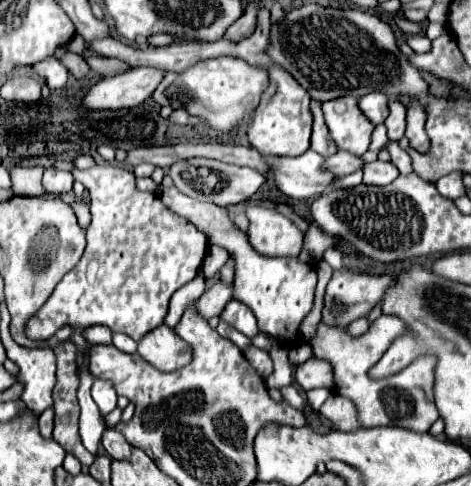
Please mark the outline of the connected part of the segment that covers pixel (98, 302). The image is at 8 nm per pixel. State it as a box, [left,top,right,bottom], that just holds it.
[26,165,208,341]

